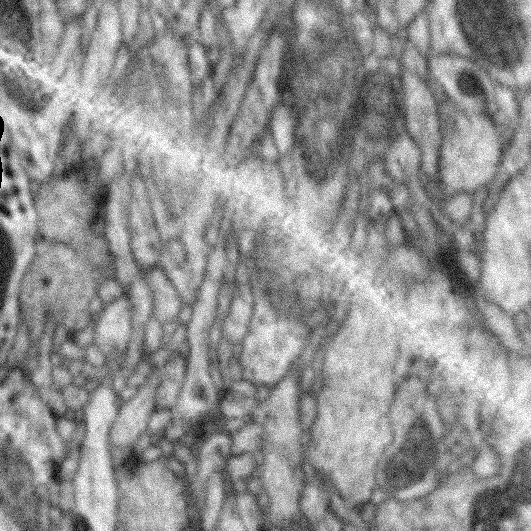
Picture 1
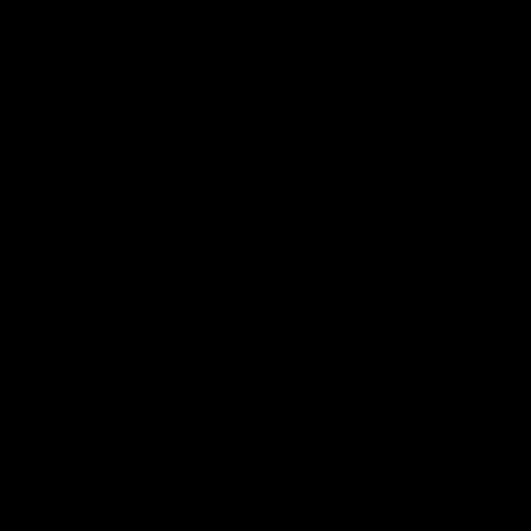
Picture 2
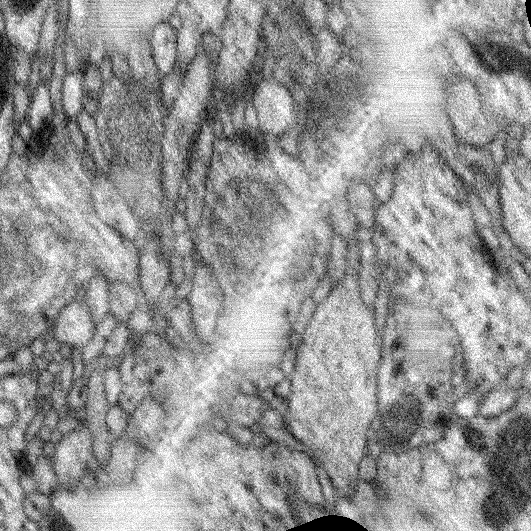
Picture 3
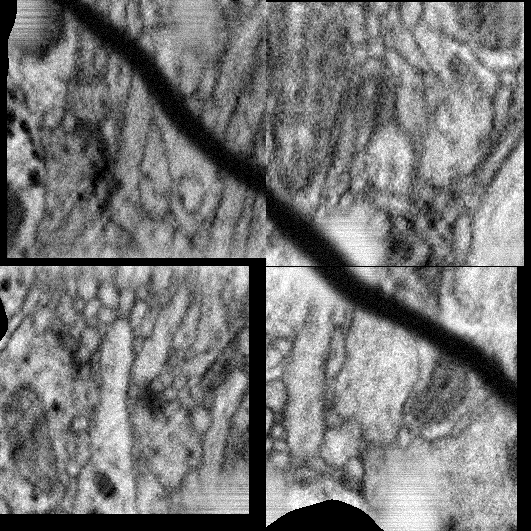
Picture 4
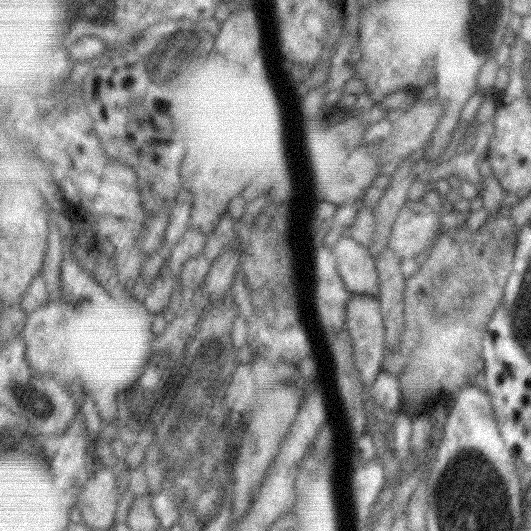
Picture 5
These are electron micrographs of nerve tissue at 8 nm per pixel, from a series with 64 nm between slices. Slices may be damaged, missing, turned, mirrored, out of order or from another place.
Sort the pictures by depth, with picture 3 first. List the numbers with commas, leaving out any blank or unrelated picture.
3, 5, 1, 4

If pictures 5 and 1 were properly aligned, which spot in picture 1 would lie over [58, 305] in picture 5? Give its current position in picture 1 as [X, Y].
[472, 189]

